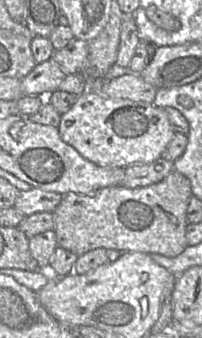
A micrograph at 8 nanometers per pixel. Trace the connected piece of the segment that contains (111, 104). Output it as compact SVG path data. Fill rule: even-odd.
M97 93L78 96L71 109L61 114L57 128L61 139L83 158L100 167L123 169L162 157L175 134L164 108Z

